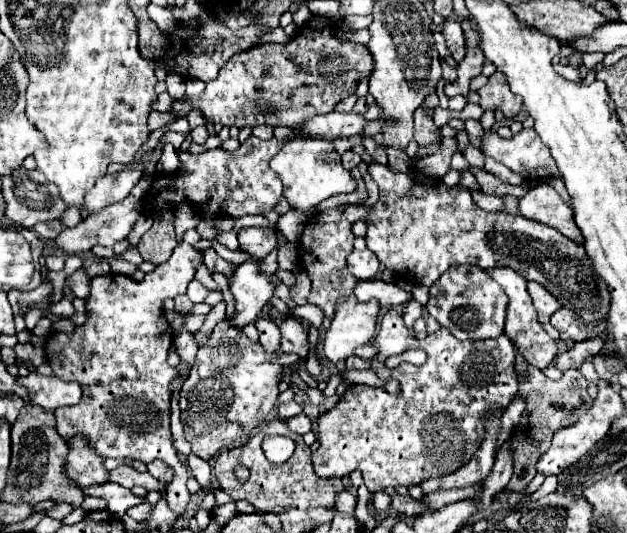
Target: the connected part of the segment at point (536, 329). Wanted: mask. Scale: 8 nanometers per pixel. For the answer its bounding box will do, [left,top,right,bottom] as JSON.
[489,267,557,369]

